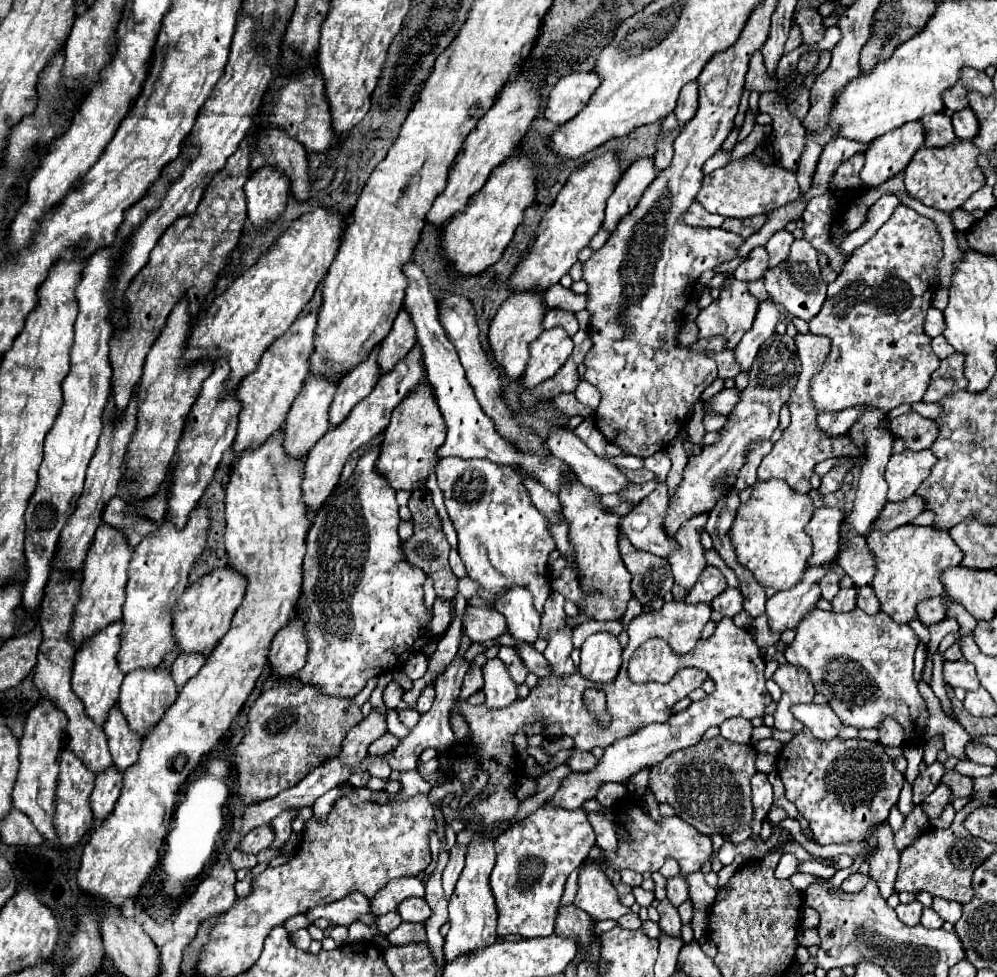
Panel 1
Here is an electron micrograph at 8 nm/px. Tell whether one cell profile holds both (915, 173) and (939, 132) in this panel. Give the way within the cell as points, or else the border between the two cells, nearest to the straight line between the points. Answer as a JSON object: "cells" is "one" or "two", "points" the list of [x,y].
{"cells":"two","points":[[924,147],[940,149],[944,148],[944,146],[952,145],[957,139]]}

